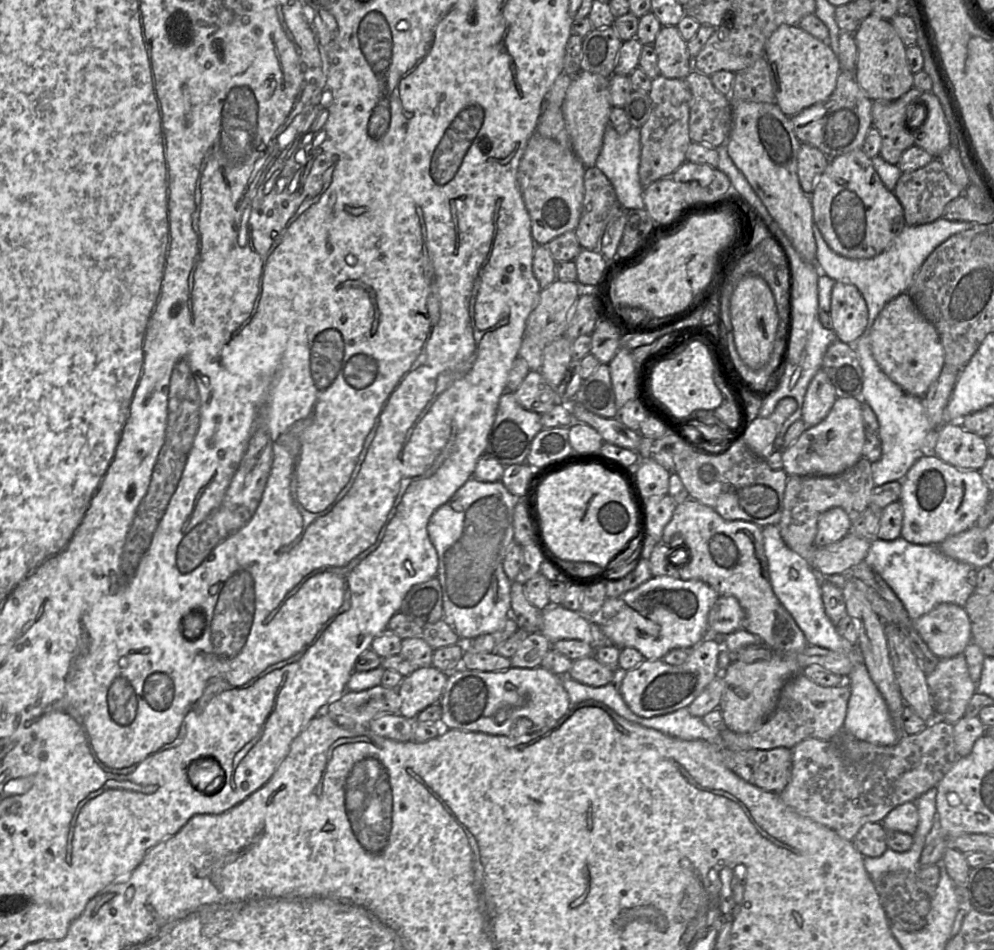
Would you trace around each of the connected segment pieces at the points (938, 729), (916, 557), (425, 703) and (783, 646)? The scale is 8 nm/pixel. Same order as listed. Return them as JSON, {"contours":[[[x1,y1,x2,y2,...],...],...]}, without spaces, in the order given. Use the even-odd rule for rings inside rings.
{"contours":[[[933,720,932,722,926,724,924,729,913,735,901,735,898,741,891,746,881,746,872,744,870,742,858,740,853,735,847,733,846,735,837,736,832,740,822,740,822,739,805,739,793,747,792,750,792,770,791,779,785,789,780,795,781,800,794,811,796,811,801,816,809,818,816,823,819,823,825,827,834,830,841,838,852,841,855,835,858,833,860,828,870,822,882,822,887,814,892,811,897,806,908,802,916,801,916,799,923,793,927,792,929,789,936,787,937,783,945,776,945,774,954,766,959,756,955,750,954,735,953,735,954,725,943,720]],[[902,536,892,541,878,537,871,539,870,550,864,560,891,587,914,621,941,603,965,607,975,587,967,582,973,566,944,554,938,545,918,545]],[[433,666,417,668,403,677,397,687,400,698,399,714,414,720,419,712,437,703,442,695,448,675]],[[688,498,677,504,673,516,665,526,662,534,662,543,678,546,681,553,671,557,672,565,677,566,678,577,682,580,697,579,711,586,719,596,735,597,745,612,742,628,757,635,762,643,769,646,775,655,769,660,759,660,753,663,744,663,738,660,730,662,722,671,725,682,720,706,723,715,724,727,738,733,750,733,761,727,774,712,781,690,794,676,802,672,797,661,798,654,808,645,803,631,793,617,780,603,775,595,769,578,768,561,764,550,762,528,743,520,726,520,711,507,697,500]]]}

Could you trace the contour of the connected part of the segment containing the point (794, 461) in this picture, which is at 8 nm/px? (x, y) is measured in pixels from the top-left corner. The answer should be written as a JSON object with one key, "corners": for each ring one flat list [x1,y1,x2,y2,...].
{"corners":[[838,397,825,419,808,427,791,446,782,449,786,474,828,477,839,475,854,466,863,457,866,436,861,401,861,398]]}

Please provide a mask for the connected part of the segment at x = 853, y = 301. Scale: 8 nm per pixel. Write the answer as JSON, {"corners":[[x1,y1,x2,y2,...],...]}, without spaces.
{"corners":[[835,282,829,312,833,331,839,341,854,344,865,332,868,308,862,294,852,284]]}

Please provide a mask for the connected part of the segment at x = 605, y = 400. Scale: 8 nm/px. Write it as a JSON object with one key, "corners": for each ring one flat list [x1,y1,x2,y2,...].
{"corners":[[600,363,593,374,582,381,573,401,603,418,618,416,608,364]]}

